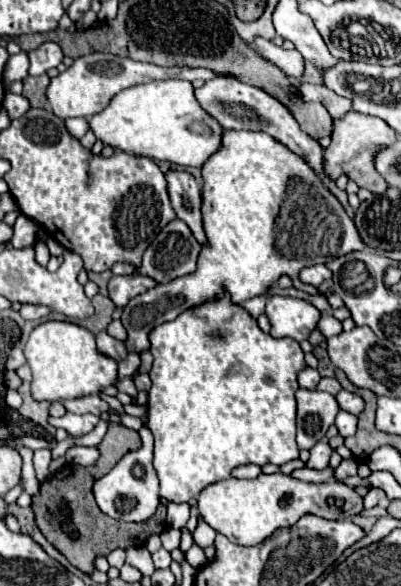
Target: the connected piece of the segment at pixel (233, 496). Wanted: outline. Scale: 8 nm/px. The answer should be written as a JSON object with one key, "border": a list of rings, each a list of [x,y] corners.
{"border":[[[285,473],[259,475],[257,479],[227,477],[201,491],[199,513],[221,535],[235,545],[259,545],[275,529],[295,525],[303,515],[313,513],[323,519],[349,519],[363,511],[361,495],[339,481],[305,483]]]}

